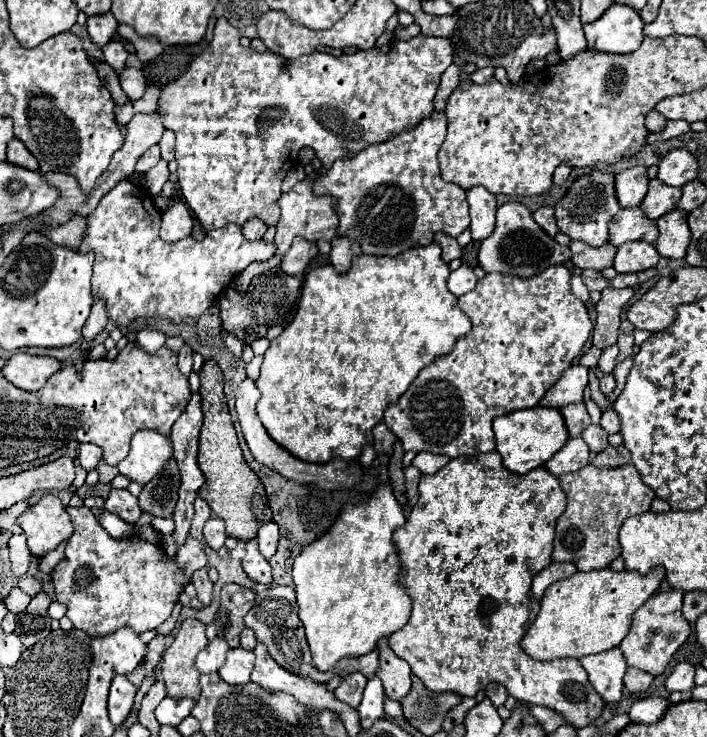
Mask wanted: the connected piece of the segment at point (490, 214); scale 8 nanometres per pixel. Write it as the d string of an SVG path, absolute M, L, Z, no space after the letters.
M484 187L468 189L468 203L470 203L470 231L472 239L482 241L494 229L494 213L496 213L496 195L488 193Z

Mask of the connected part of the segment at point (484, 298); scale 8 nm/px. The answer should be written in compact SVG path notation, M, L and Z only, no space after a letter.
M552 265L530 279L488 273L470 293L458 297L458 307L472 321L472 331L456 341L450 355L424 367L398 403L390 405L384 413L384 423L402 441L404 451L428 451L448 457L476 457L494 451L494 417L516 409L536 407L580 355L590 337L592 321L588 309L572 295L568 281L570 271L564 265Z

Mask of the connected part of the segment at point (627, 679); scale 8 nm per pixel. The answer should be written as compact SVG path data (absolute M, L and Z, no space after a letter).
M628 667L626 675L624 675L624 685L626 685L626 689L628 689L630 693L644 693L644 691L650 687L652 679L654 679L652 675L648 675L648 673L640 671L640 669Z

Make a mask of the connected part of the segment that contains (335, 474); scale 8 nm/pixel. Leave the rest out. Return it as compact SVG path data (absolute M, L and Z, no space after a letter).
M244 379L242 385L238 387L238 395L236 395L236 411L238 411L238 419L240 419L240 425L242 425L242 433L244 433L244 439L254 455L254 459L262 465L268 465L272 471L280 473L282 477L288 477L292 481L300 481L300 485L320 485L320 489L326 489L326 491L334 491L334 489L352 489L358 481L362 481L364 477L364 471L362 471L362 465L360 463L344 463L340 459L334 459L330 463L322 463L322 465L316 465L316 463L308 463L308 461L300 461L296 459L294 455L290 455L284 447L280 447L264 429L260 417L258 417L258 411L256 411L256 403L260 399L260 391L256 389L254 381L250 379Z

